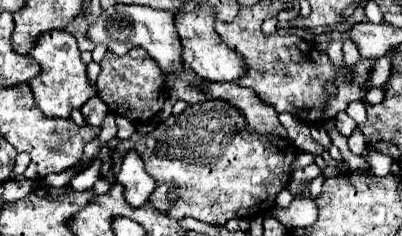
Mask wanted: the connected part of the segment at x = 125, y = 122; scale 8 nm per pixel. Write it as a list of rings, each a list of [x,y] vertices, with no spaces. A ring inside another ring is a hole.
[[[117,116],[117,128],[119,128],[119,132],[117,132],[117,136],[121,138],[121,140],[127,140],[127,138],[131,138],[131,134],[137,130],[137,122],[135,120],[131,120],[129,116]]]

